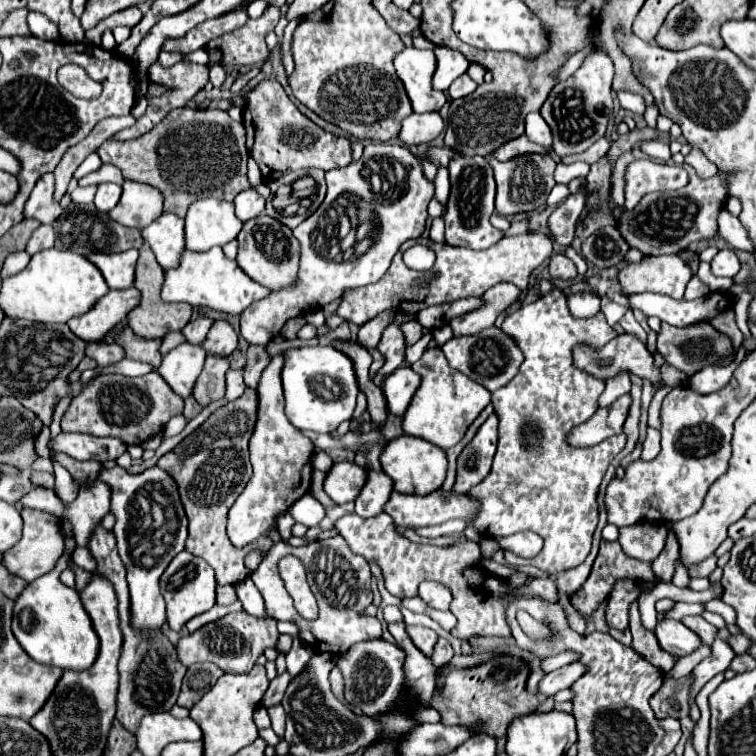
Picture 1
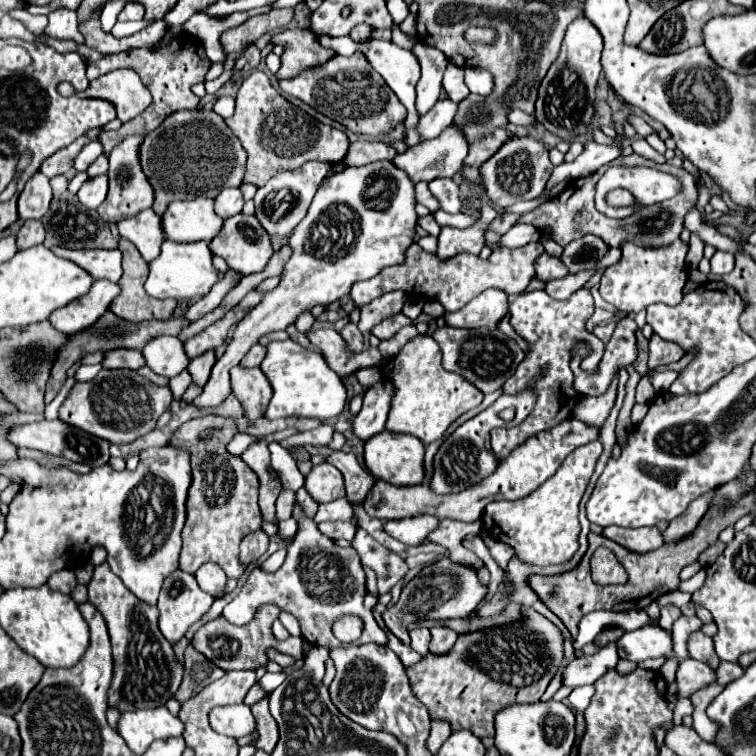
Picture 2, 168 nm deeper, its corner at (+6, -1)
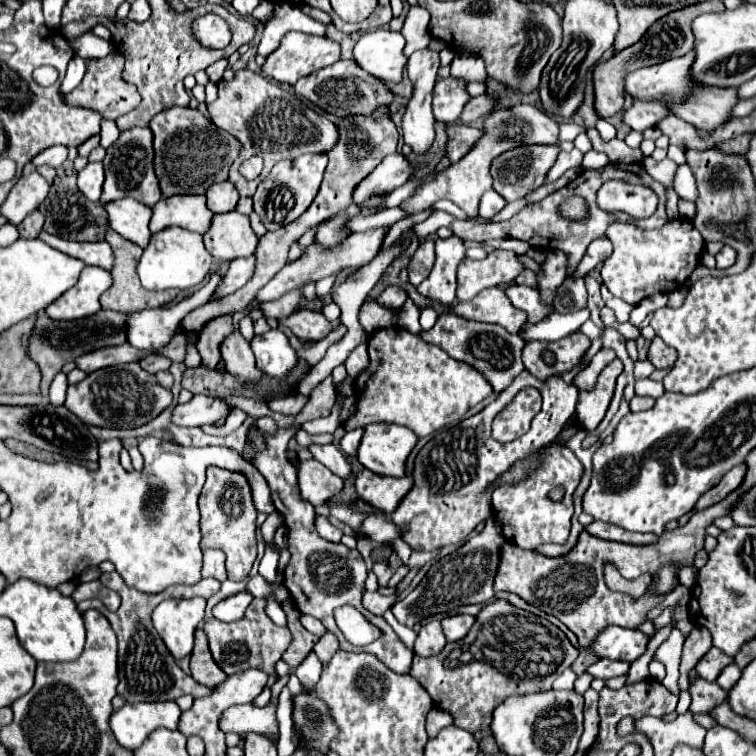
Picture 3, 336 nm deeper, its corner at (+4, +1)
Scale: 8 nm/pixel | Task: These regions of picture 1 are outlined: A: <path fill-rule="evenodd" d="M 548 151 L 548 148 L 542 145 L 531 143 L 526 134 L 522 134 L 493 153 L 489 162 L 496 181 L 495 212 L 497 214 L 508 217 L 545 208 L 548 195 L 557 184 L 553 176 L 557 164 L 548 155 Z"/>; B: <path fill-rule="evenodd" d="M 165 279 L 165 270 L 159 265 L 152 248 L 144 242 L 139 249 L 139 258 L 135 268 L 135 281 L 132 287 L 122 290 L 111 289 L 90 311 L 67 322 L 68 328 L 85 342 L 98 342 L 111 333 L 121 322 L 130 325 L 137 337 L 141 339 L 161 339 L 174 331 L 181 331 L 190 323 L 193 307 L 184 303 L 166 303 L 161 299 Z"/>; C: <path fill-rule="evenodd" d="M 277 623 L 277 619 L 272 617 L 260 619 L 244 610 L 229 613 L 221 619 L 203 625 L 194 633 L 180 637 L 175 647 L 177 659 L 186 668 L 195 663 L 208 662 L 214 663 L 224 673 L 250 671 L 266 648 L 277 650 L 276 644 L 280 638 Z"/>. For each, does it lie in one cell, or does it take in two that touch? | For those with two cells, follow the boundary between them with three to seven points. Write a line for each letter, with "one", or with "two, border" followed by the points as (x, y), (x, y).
A: two, border (547, 155), (526, 153), (503, 161), (492, 157)
B: two, border (132, 286), (139, 291), (140, 300), (126, 316), (126, 322)
C: one

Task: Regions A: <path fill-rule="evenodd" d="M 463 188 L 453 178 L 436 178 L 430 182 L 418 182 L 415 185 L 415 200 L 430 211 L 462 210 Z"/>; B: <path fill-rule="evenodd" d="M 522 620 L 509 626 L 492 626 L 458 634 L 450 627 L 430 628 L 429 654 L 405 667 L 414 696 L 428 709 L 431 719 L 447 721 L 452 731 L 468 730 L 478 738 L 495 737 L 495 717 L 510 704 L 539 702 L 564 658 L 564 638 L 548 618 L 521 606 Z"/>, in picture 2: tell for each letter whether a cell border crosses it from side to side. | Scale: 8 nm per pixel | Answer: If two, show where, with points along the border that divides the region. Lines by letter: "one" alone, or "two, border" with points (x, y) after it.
A: two, border (427, 183), (429, 191), (437, 199), (441, 208)
B: two, border (459, 635), (453, 646), (447, 651), (439, 654), (432, 651), (429, 652)

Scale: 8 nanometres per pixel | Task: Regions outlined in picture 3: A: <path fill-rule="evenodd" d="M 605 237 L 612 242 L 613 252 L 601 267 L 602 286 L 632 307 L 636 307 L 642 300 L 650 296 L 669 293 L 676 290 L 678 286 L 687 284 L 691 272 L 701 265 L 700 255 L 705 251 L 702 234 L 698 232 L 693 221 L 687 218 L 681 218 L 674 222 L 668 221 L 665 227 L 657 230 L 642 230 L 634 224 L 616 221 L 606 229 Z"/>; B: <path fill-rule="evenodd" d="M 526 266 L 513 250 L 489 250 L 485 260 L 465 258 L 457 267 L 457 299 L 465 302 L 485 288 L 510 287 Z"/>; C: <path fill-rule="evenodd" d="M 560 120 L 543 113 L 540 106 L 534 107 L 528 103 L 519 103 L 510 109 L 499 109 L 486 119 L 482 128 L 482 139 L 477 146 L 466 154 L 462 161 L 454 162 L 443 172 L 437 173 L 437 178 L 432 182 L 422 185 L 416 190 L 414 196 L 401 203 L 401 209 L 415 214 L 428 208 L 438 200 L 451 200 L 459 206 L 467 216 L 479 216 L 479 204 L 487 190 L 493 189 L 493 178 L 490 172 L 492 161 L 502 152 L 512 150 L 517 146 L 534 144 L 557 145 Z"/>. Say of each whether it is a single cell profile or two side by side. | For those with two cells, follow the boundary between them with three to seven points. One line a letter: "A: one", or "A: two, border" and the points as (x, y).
A: one
B: one
C: one

